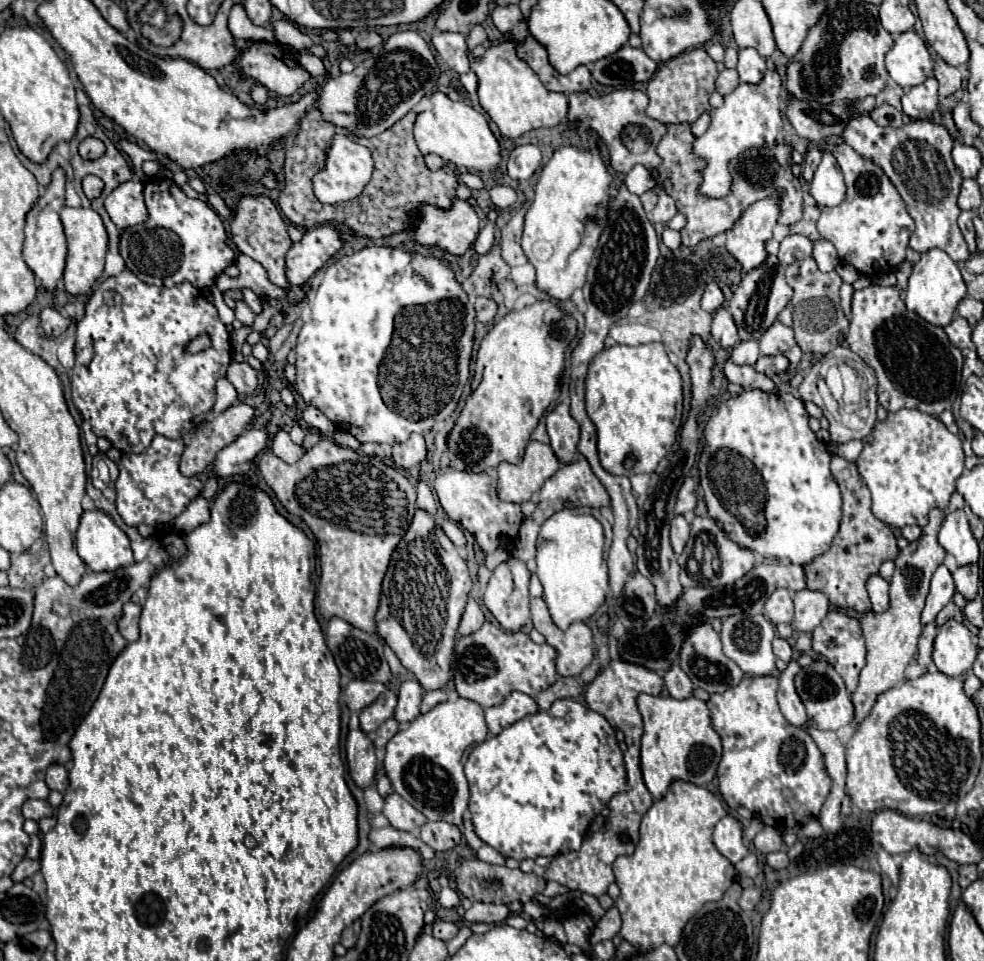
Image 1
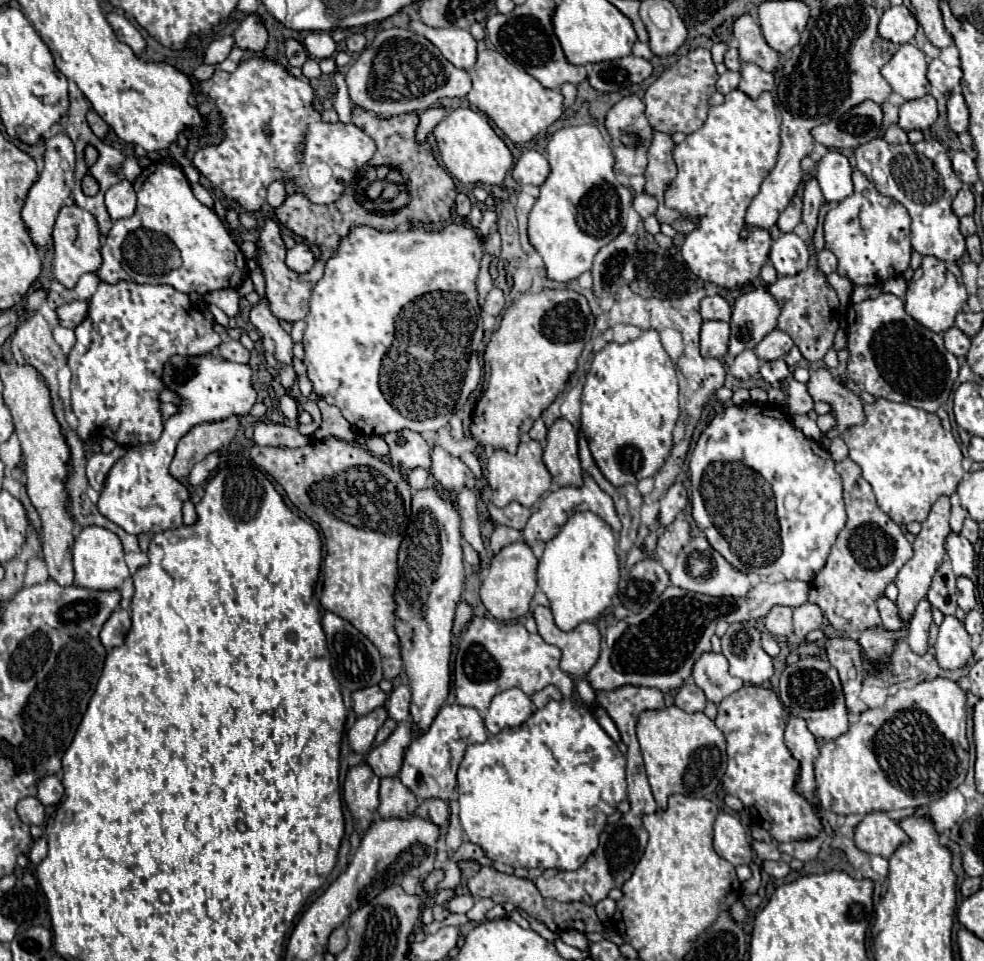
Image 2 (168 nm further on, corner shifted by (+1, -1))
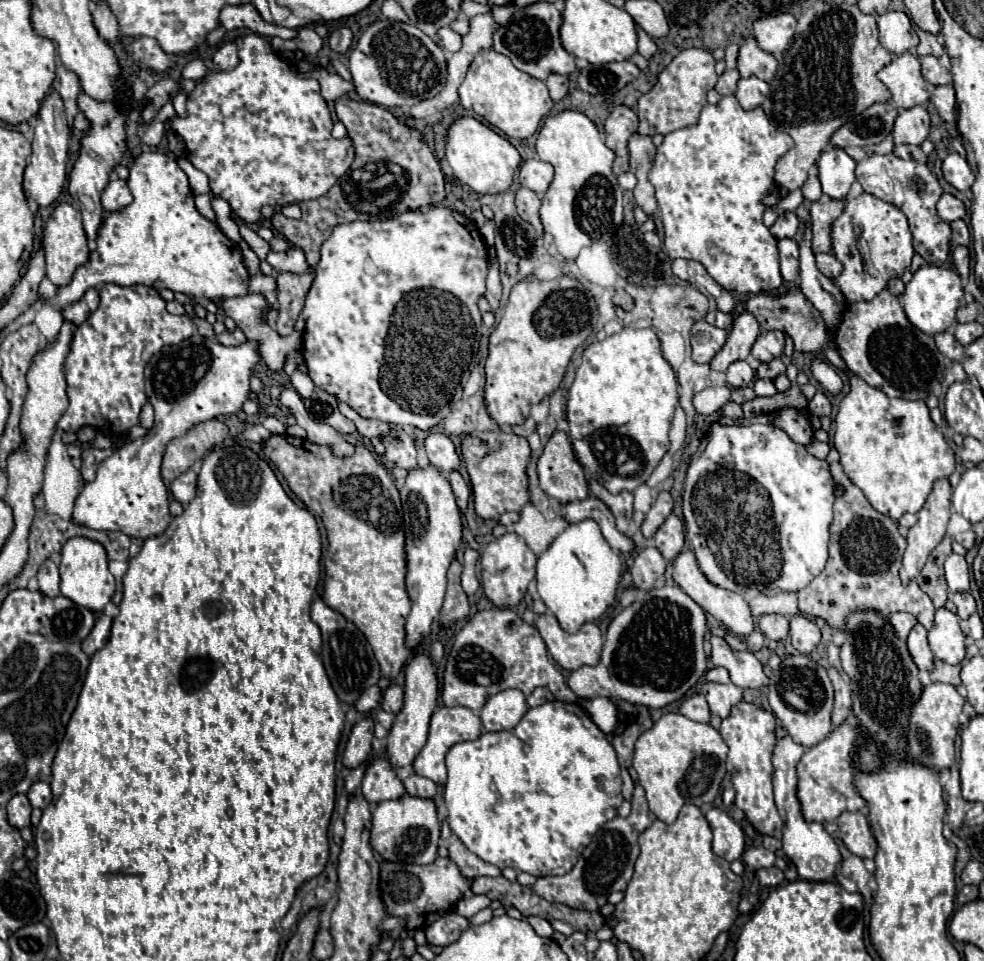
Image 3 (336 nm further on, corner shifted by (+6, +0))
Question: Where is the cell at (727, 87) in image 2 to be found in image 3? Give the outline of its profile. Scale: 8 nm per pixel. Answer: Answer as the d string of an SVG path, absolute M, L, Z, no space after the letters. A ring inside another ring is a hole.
M734 69L734 71L724 71L716 83L716 91L718 95L734 95L736 93L736 85L738 85L738 79L740 79L740 73Z

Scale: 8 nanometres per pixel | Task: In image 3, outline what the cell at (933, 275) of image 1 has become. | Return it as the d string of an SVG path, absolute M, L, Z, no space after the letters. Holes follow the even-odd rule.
M932 265L920 267L912 275L912 281L906 285L906 291L902 295L902 307L904 307L908 321L916 329L920 329L922 333L928 333L928 335L946 331L954 323L956 311L962 305L966 305L966 301L964 301L964 291L960 285L960 277L950 267L932 267Z

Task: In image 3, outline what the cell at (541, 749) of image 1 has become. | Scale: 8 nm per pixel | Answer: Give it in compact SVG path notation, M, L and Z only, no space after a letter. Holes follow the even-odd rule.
M550 701L540 707L528 709L528 713L522 717L522 721L510 729L510 731L500 731L500 733L484 733L474 741L462 741L450 747L446 755L446 767L448 767L448 781L444 785L444 801L448 807L448 825L452 833L460 837L460 841L480 859L504 869L512 867L524 873L530 873L534 877L546 877L546 875L564 875L568 873L580 853L586 849L586 845L592 841L594 833L610 819L618 815L618 807L622 805L624 797L620 793L622 789L622 779L620 779L620 765L616 759L616 751L608 743L606 735L596 727L596 723L590 719L590 715L578 705L578 703L562 703L562 701Z

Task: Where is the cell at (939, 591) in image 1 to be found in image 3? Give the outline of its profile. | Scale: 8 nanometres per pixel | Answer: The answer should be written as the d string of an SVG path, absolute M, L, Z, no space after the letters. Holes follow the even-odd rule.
M920 623L916 625L916 629L912 629L912 633L908 637L908 649L910 649L910 655L916 661L920 671L934 669L934 655L928 647L928 641L926 641L926 629Z

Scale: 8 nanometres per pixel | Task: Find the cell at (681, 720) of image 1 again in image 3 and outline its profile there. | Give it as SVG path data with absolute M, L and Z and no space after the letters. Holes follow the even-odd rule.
M668 713L652 725L634 749L634 769L644 787L650 811L664 823L674 823L680 809L690 803L708 807L720 791L726 775L728 747L712 725L690 721L680 713Z

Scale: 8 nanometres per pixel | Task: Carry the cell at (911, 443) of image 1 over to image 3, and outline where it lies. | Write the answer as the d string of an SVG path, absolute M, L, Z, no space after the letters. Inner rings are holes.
M850 373L850 393L842 399L836 415L832 443L840 453L844 475L866 495L876 511L890 519L900 519L904 513L918 513L932 483L950 477L956 465L954 453L940 427L930 419L924 401L888 397L854 373Z

